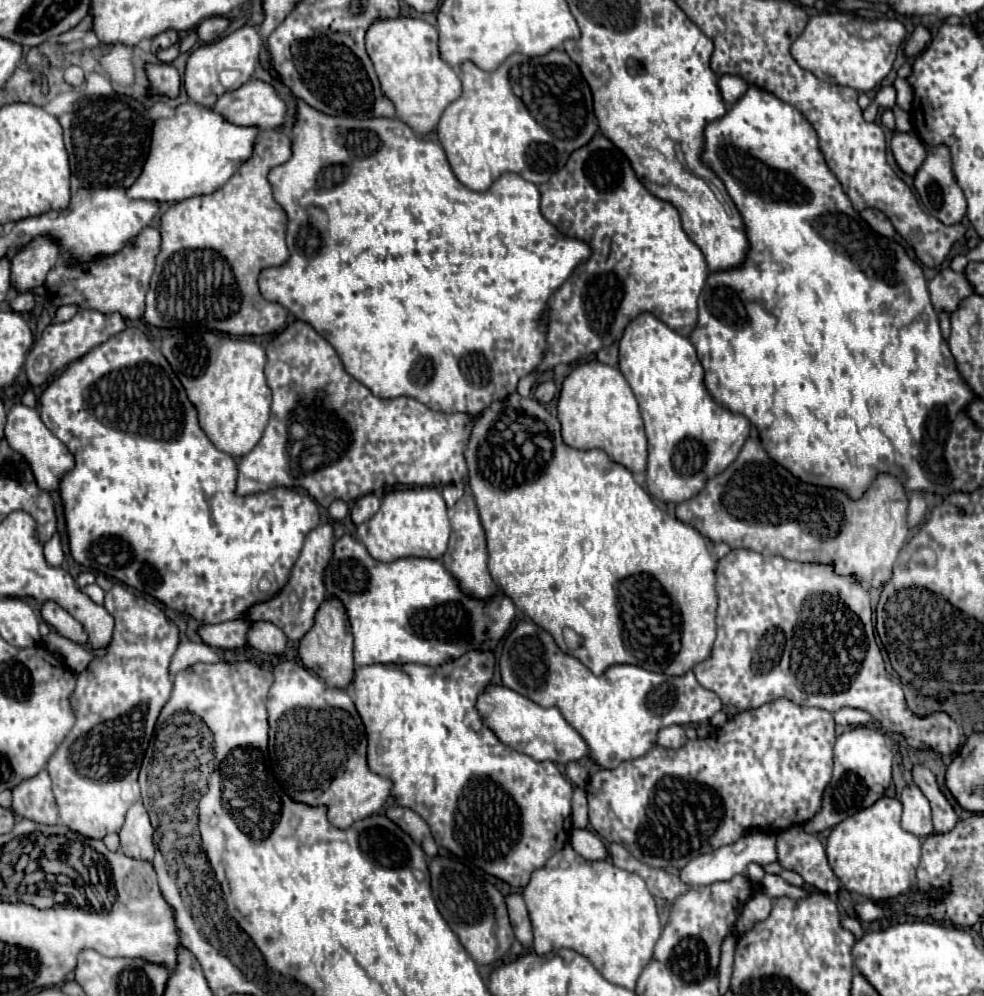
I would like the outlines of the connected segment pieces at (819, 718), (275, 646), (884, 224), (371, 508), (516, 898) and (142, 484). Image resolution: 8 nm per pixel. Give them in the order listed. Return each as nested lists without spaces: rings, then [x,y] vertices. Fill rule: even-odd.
[[[777,698],[769,704],[763,704],[759,708],[753,710],[745,710],[745,712],[737,712],[731,720],[725,722],[725,726],[721,726],[713,736],[707,738],[697,738],[697,740],[689,740],[685,746],[681,746],[679,750],[665,750],[661,746],[655,746],[653,750],[649,750],[645,756],[635,758],[635,760],[627,760],[621,762],[617,768],[613,770],[599,770],[589,778],[587,784],[587,800],[589,800],[589,824],[593,826],[593,830],[607,842],[617,842],[627,848],[637,860],[653,866],[653,868],[665,868],[665,870],[679,870],[681,866],[685,866],[689,860],[713,852],[725,844],[733,844],[737,842],[747,830],[767,830],[767,832],[783,832],[791,826],[805,826],[809,822],[809,818],[813,818],[819,810],[821,810],[821,798],[823,792],[831,780],[831,772],[833,772],[833,744],[835,744],[835,720],[833,714],[823,710],[823,708],[805,708],[805,706],[797,706],[787,698]]]
[[[253,622],[247,632],[247,642],[261,652],[281,654],[287,646],[287,636],[279,626],[271,622]]]
[[[865,208],[861,212],[861,218],[865,218],[865,222],[869,222],[869,226],[873,226],[873,230],[877,230],[879,234],[883,234],[887,238],[891,238],[895,234],[895,228],[889,222],[889,218],[877,208]]]
[[[375,494],[361,496],[361,498],[357,498],[357,502],[351,508],[351,520],[355,524],[361,524],[361,522],[369,520],[379,510],[379,506],[381,506],[381,500]]]
[[[509,894],[507,896],[507,908],[509,908],[511,926],[515,930],[517,940],[527,950],[531,950],[533,948],[533,928],[531,928],[529,912],[527,912],[527,906],[525,906],[525,900],[521,898],[521,894]]]
[[[127,328],[121,334],[115,334],[107,342],[95,346],[89,350],[89,354],[73,360],[61,374],[55,378],[47,390],[41,396],[41,418],[61,442],[69,448],[69,452],[77,458],[77,466],[73,468],[73,474],[65,474],[61,478],[61,498],[65,502],[65,518],[67,518],[67,532],[69,532],[69,546],[75,562],[81,566],[89,566],[93,572],[103,572],[105,576],[119,580],[143,594],[149,594],[163,602],[167,608],[179,612],[179,614],[189,614],[197,622],[203,624],[219,624],[227,620],[239,620],[245,618],[249,608],[259,602],[267,602],[273,596],[277,596],[283,586],[289,582],[291,568],[299,558],[299,552],[303,548],[303,542],[309,534],[319,524],[319,506],[309,494],[301,494],[293,488],[273,488],[267,490],[265,494],[249,494],[237,498],[235,486],[237,486],[237,464],[231,454],[225,454],[217,450],[207,434],[199,428],[197,420],[197,410],[189,402],[185,388],[181,386],[177,374],[171,370],[167,364],[165,356],[161,354],[159,348],[155,348],[149,338],[139,330],[139,328]],[[261,582],[267,582],[267,588],[261,590]]]

